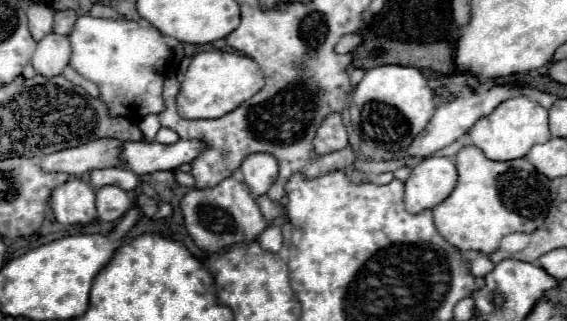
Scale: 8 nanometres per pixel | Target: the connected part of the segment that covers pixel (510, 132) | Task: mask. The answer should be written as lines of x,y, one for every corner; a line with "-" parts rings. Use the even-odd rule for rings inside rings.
525,95
505,99
501,105
497,105
497,109
491,115
479,119
473,125
473,129
469,129
469,137
473,145
479,147
485,153
485,157
493,161
511,161
525,157
535,143
545,143
551,139
547,125
547,109

